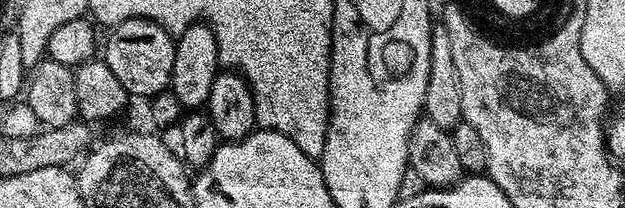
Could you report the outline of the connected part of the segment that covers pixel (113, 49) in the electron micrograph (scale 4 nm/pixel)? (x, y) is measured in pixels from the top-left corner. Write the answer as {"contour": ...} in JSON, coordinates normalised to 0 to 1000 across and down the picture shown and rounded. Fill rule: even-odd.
{"contour":[[[202,91],[198,111],[186,111],[173,168],[178,173],[168,188],[168,298],[181,332],[181,370],[200,409],[205,462],[240,466],[269,433],[282,192],[264,135],[237,91]]]}

